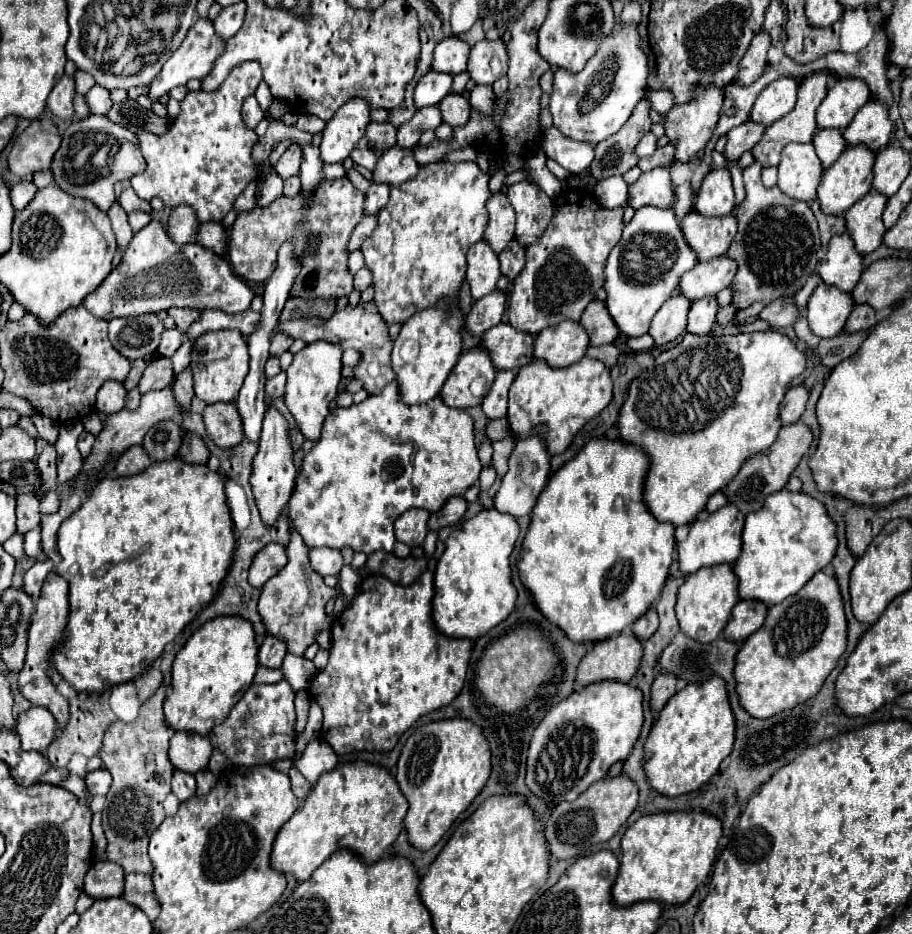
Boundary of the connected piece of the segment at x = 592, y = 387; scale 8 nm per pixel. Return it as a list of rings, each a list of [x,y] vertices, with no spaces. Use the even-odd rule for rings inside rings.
[[[585,357],[569,367],[553,369],[547,361],[543,363],[543,359],[533,359],[533,363],[521,367],[509,389],[507,419],[515,435],[525,435],[539,423],[549,425],[545,441],[549,445],[549,453],[555,455],[563,453],[569,447],[573,435],[589,419],[601,413],[611,403],[611,399],[613,399],[611,375],[601,361]]]

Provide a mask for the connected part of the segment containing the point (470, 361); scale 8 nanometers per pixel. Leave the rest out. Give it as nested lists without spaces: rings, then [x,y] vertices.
[[[475,345],[469,351],[461,353],[455,369],[451,371],[449,379],[445,381],[441,389],[441,399],[449,407],[459,407],[459,409],[469,409],[475,407],[483,401],[483,397],[473,397],[469,391],[469,385],[475,377],[483,375],[487,377],[487,383],[493,383],[495,379],[495,365],[491,361],[489,351],[483,345]]]

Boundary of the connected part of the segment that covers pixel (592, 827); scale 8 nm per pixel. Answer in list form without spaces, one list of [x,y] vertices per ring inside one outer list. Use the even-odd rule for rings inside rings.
[[[617,775],[613,779],[593,783],[593,787],[585,789],[573,803],[559,803],[545,825],[551,855],[557,859],[569,859],[579,855],[585,847],[609,841],[633,813],[637,797],[639,789],[635,781],[627,775]]]

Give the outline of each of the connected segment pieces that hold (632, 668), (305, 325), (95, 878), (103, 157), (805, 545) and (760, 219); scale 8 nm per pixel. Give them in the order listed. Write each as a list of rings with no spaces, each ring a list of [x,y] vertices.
[[[623,631],[609,639],[597,641],[581,659],[577,683],[581,687],[605,679],[631,681],[639,669],[643,645],[631,631]]]
[[[375,301],[369,303],[357,303],[355,307],[347,305],[343,309],[337,309],[329,319],[323,317],[303,317],[303,319],[293,319],[287,323],[277,323],[275,333],[283,333],[291,339],[303,339],[305,343],[313,341],[329,341],[329,343],[339,343],[343,349],[355,349],[361,353],[361,361],[355,367],[355,377],[363,381],[363,387],[369,395],[381,393],[381,389],[395,379],[393,367],[391,367],[391,349],[393,349],[393,339],[389,337],[389,329],[385,319],[381,319],[381,313],[377,311]]]
[[[95,861],[85,875],[83,891],[93,899],[121,897],[123,883],[125,883],[125,873],[121,865],[109,861]]]
[[[99,115],[71,123],[63,133],[61,147],[51,163],[51,173],[59,189],[73,197],[91,199],[103,211],[107,211],[115,201],[113,185],[117,181],[131,179],[141,171],[145,171],[145,161],[141,157],[137,137],[125,127],[115,125],[107,117]]]
[[[787,489],[769,495],[759,511],[745,517],[743,551],[733,565],[739,577],[739,597],[759,599],[769,607],[781,603],[831,563],[837,543],[835,523],[821,501],[803,491]]]
[[[753,161],[743,169],[743,183],[745,199],[735,211],[739,231],[727,251],[727,255],[739,265],[731,283],[735,289],[733,303],[739,309],[745,309],[753,303],[769,305],[777,297],[795,295],[803,287],[807,275],[817,267],[815,255],[821,247],[817,219],[809,203],[787,197],[777,185],[763,187],[759,161]]]

